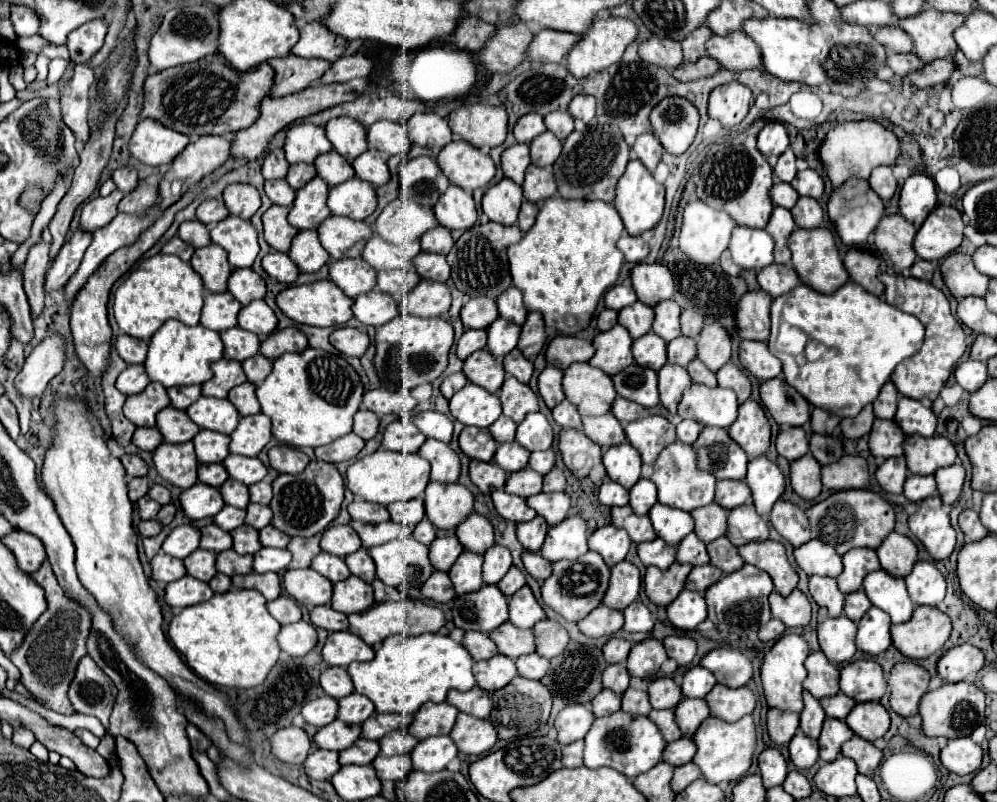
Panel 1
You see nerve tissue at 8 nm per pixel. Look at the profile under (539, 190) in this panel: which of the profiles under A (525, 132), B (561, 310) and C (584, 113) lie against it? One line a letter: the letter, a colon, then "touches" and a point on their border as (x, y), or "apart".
A: apart
B: touches (547, 198)
C: apart

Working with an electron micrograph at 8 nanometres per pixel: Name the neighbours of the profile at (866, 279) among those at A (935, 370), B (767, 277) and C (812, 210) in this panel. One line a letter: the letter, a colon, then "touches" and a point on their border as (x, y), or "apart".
A: touches (881, 283)
B: apart
C: apart

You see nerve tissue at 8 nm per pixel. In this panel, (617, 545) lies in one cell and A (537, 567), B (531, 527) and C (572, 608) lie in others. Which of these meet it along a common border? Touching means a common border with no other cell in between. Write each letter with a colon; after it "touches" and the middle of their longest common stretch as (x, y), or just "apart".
A: apart
B: apart
C: touches (601, 557)

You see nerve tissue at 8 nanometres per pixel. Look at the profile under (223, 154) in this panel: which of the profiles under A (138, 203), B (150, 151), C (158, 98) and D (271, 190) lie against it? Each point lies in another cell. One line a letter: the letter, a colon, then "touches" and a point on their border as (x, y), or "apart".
A: touches (158, 194)
B: touches (179, 153)
C: touches (212, 134)
D: apart

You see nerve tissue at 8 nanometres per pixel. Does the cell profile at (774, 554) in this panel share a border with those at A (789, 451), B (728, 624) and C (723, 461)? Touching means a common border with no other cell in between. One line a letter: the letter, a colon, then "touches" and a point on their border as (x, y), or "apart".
A: apart
B: touches (765, 571)
C: apart

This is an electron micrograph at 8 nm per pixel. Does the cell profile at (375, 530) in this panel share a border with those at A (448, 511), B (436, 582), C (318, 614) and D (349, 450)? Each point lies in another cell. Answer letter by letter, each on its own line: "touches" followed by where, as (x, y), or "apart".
A: apart
B: apart
C: apart
D: apart

